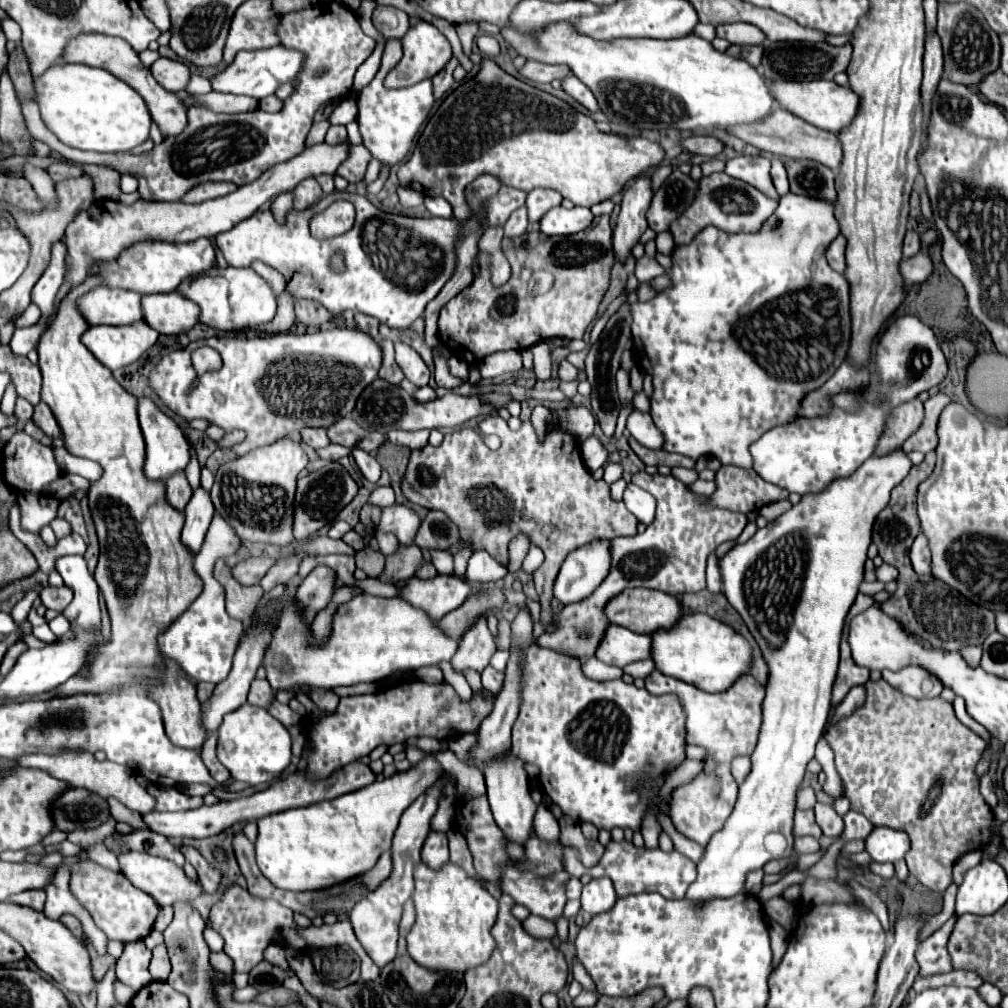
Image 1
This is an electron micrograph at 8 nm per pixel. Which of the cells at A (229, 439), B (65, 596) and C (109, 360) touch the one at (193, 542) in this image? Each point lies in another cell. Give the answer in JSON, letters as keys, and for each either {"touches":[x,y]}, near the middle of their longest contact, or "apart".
{"A":"apart","B":"apart","C":"apart"}

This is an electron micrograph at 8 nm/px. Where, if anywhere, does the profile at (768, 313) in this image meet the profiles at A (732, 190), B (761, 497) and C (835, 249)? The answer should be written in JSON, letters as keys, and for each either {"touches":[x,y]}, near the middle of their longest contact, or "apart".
{"A":{"touches":[730,232]},"B":{"touches":[737,465]},"C":{"touches":[827,259]}}

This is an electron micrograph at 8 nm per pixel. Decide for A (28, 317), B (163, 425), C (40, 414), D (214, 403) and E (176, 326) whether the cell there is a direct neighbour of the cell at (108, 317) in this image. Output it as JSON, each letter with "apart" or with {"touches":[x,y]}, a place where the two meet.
{"A":"apart","B":"apart","C":"apart","D":"apart","E":{"touches":[141,309]}}

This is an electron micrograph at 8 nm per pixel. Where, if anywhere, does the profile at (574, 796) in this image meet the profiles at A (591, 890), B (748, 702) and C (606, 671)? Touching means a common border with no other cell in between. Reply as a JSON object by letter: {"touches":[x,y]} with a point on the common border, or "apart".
{"A":"apart","B":{"touches":[680,705]},"C":{"touches":[593,679]}}

